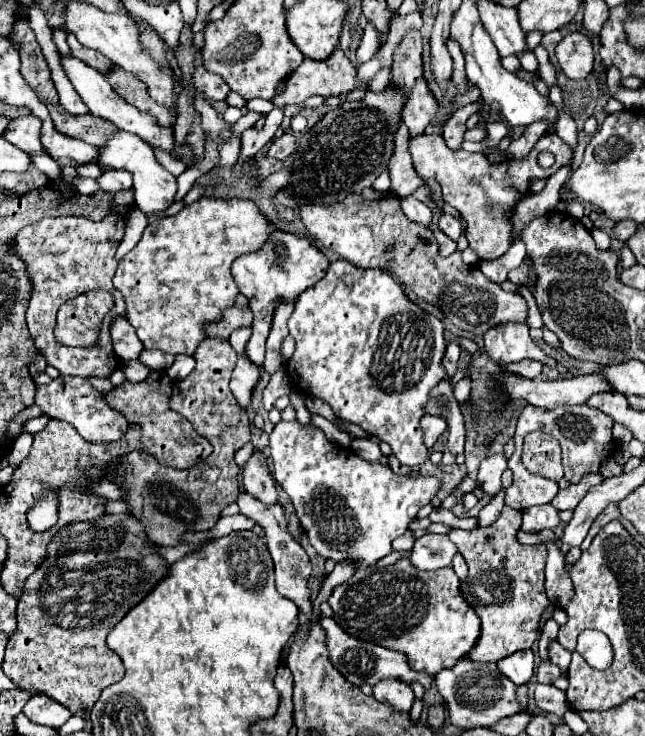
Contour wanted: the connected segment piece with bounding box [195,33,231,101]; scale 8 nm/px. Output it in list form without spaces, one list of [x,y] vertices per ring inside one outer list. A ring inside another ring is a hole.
[[[203,33],[195,35],[195,45],[199,47],[199,55],[197,55],[197,69],[195,69],[195,89],[209,101],[225,101],[227,93],[231,91],[229,85],[223,81],[221,75],[211,75],[209,71],[205,71],[203,63],[201,63],[201,49],[203,49]]]

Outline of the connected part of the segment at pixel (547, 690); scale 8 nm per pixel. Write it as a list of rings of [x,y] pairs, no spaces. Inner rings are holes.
[[[537,685],[535,689],[535,701],[537,705],[543,709],[543,711],[549,711],[549,713],[555,713],[555,715],[563,715],[567,709],[569,709],[569,703],[567,703],[567,697],[563,691],[555,689],[553,685]]]

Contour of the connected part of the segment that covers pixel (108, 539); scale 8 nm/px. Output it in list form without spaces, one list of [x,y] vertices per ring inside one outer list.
[[[103,515],[99,517],[97,521],[83,521],[83,523],[75,523],[75,525],[67,525],[63,527],[55,537],[53,541],[49,543],[49,549],[47,549],[47,557],[45,561],[37,567],[37,571],[25,581],[25,593],[21,595],[19,599],[19,607],[17,607],[17,631],[13,633],[13,637],[9,639],[7,643],[7,649],[5,649],[5,661],[3,661],[3,671],[5,675],[17,683],[21,689],[27,689],[27,691],[35,691],[35,693],[45,693],[47,697],[59,701],[61,705],[65,705],[73,715],[79,715],[83,719],[89,717],[95,701],[101,697],[101,691],[107,689],[109,685],[117,683],[123,679],[123,673],[125,673],[125,667],[123,667],[123,661],[121,657],[111,651],[107,645],[105,645],[105,639],[107,635],[111,633],[113,625],[117,625],[117,621],[121,621],[121,617],[125,617],[125,613],[129,613],[129,609],[133,609],[133,605],[141,603],[141,599],[145,599],[145,595],[149,591],[155,589],[157,581],[161,581],[165,575],[169,575],[169,563],[165,559],[159,557],[157,553],[157,545],[153,545],[147,537],[145,537],[145,529],[141,529],[139,521],[133,517],[133,515]]]

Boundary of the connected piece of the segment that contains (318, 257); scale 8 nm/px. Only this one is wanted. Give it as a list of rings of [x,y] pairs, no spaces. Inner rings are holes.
[[[275,231],[257,253],[243,255],[233,263],[233,277],[235,277],[241,293],[247,297],[249,307],[255,315],[253,325],[251,325],[253,335],[245,347],[245,355],[253,365],[257,365],[257,367],[263,365],[265,339],[267,339],[269,329],[271,329],[275,307],[281,301],[295,303],[297,297],[305,289],[313,287],[317,281],[321,281],[321,277],[325,277],[327,267],[329,267],[329,261],[319,251],[317,245],[313,245],[305,237],[297,237],[291,233],[283,233],[283,231],[281,233]]]

